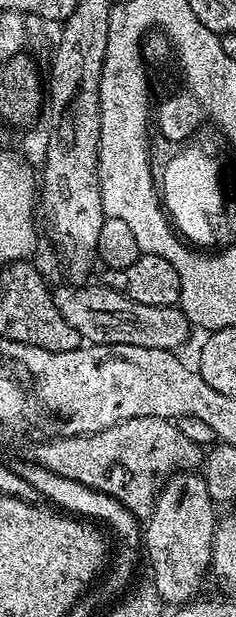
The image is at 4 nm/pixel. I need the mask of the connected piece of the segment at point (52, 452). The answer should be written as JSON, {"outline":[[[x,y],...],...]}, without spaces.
{"outline":[[[134,417],[130,421],[122,421],[118,425],[114,425],[110,429],[102,429],[98,433],[94,433],[93,435],[71,435],[70,437],[52,437],[49,438],[47,441],[40,441],[44,443],[36,443],[32,447],[32,455],[30,454],[31,462],[37,463],[38,465],[42,465],[46,469],[50,469],[50,473],[58,473],[58,477],[70,477],[70,481],[78,481],[82,485],[86,485],[90,489],[98,489],[98,493],[106,493],[110,497],[114,497],[120,502],[122,505],[126,505],[126,509],[130,509],[130,513],[134,513],[136,518],[141,521],[146,521],[150,517],[150,513],[152,512],[152,505],[156,501],[156,496],[159,495],[161,487],[164,485],[164,480],[168,478],[169,475],[181,470],[181,469],[196,469],[201,466],[202,463],[202,447],[201,444],[195,443],[194,441],[190,441],[190,437],[186,437],[179,429],[179,426],[171,419],[159,419],[158,417]]]}

